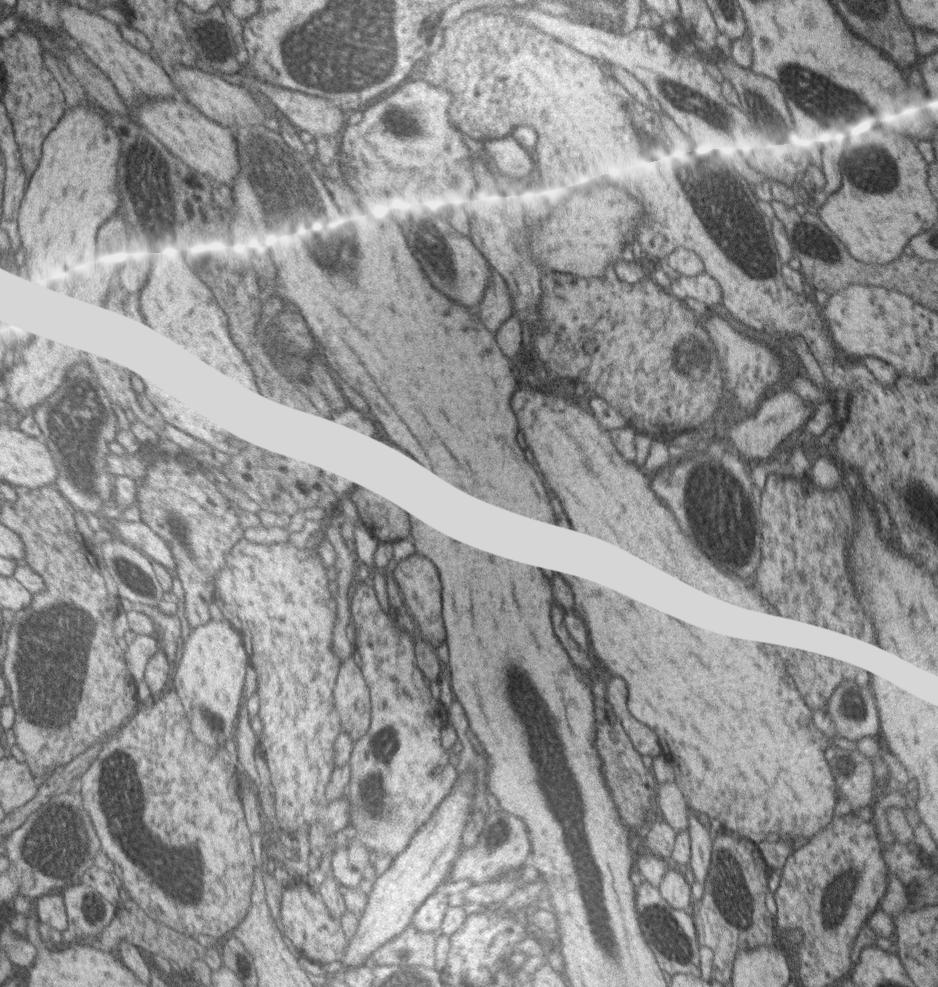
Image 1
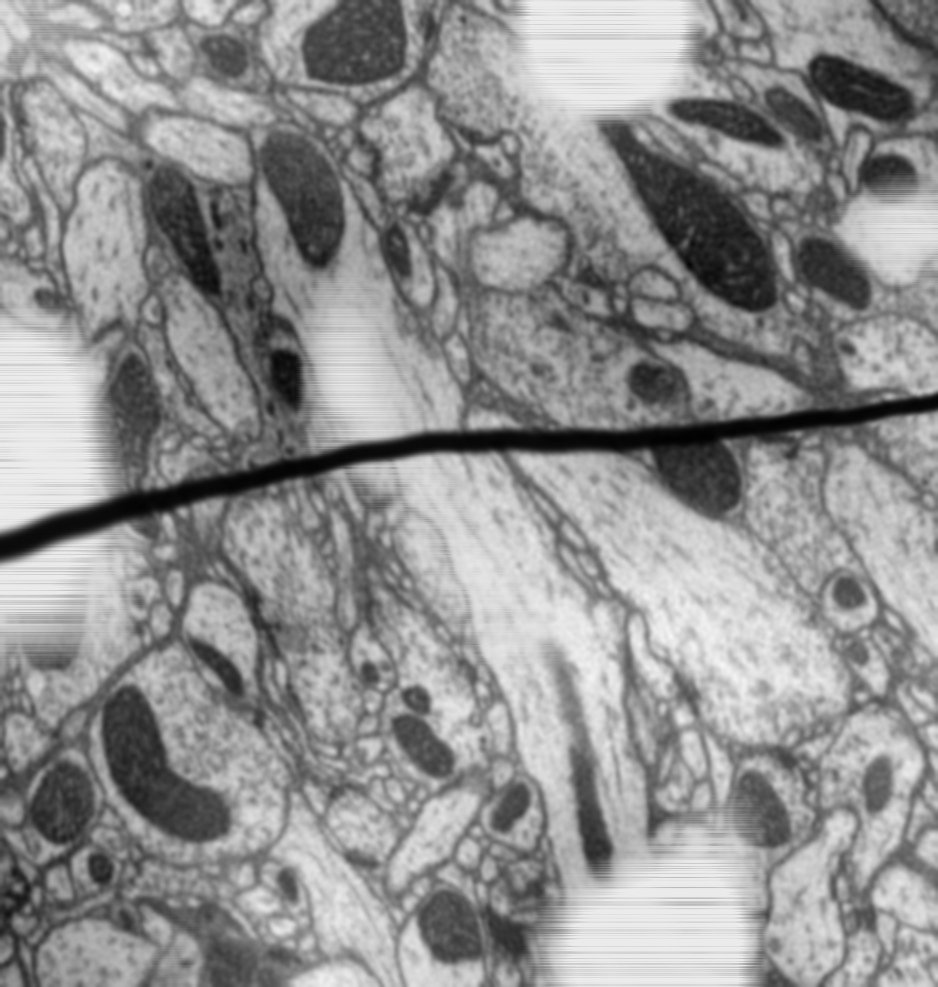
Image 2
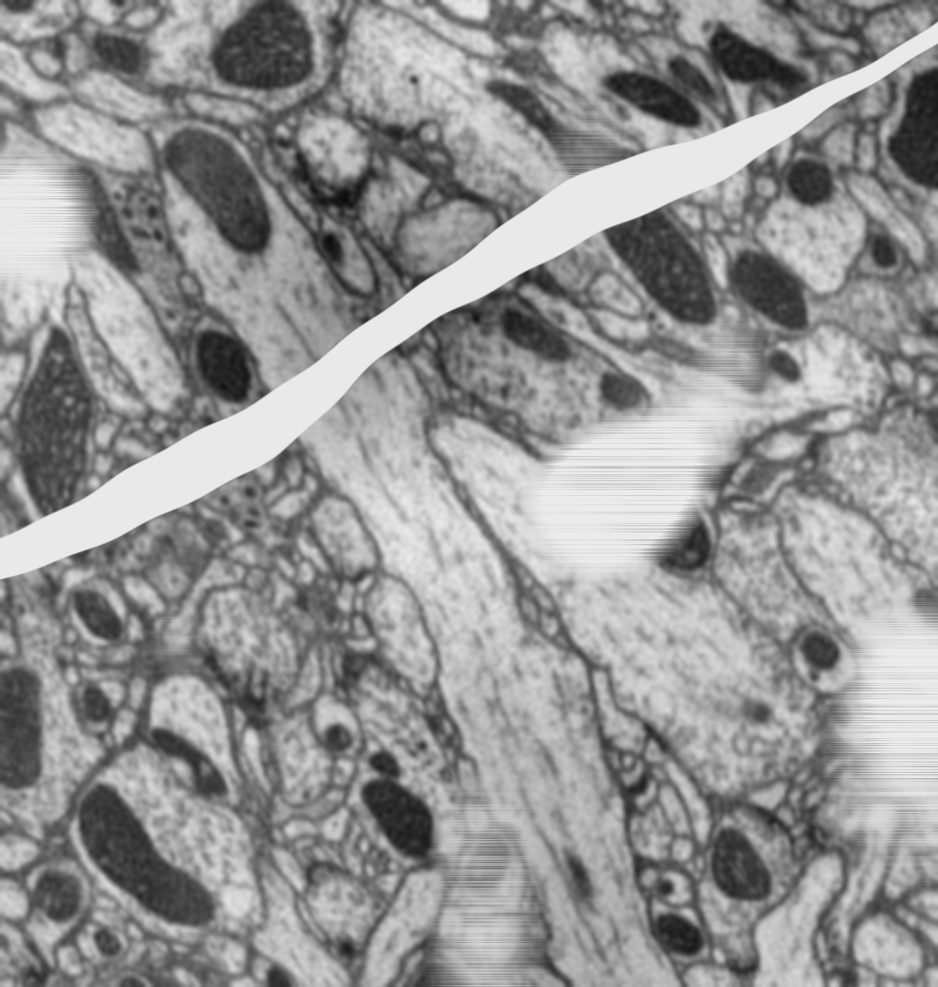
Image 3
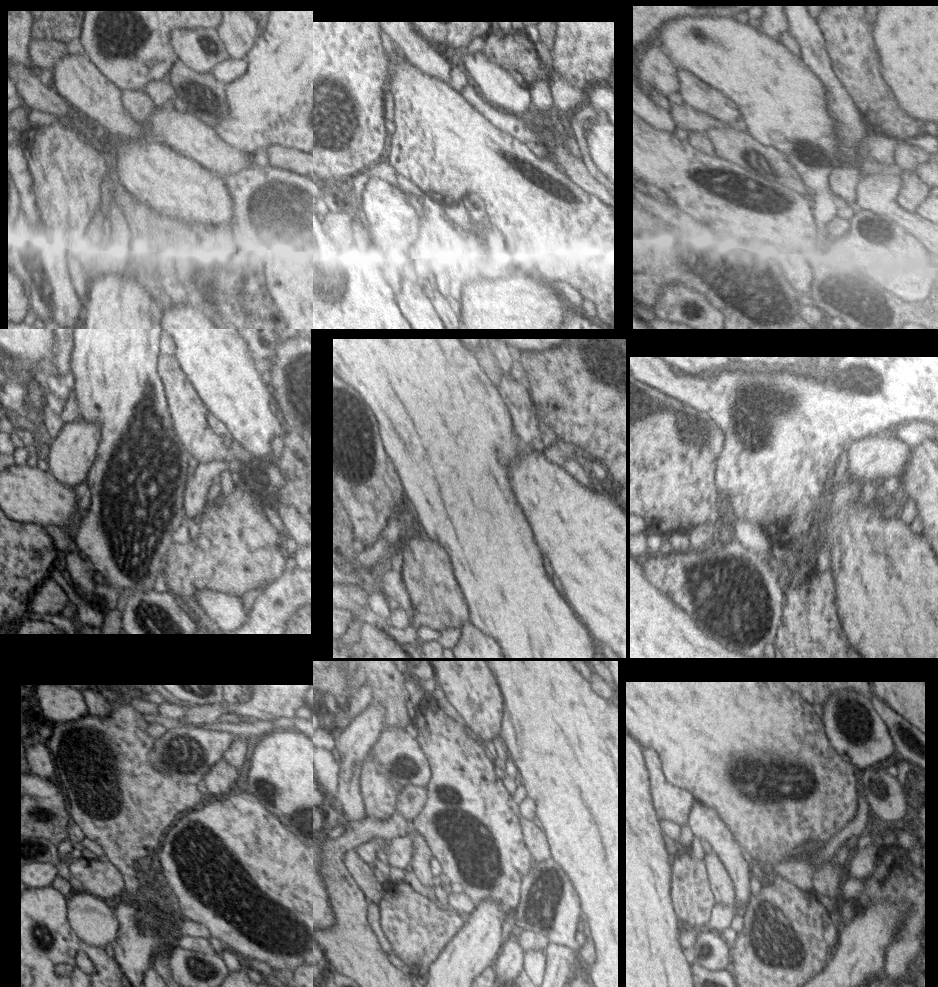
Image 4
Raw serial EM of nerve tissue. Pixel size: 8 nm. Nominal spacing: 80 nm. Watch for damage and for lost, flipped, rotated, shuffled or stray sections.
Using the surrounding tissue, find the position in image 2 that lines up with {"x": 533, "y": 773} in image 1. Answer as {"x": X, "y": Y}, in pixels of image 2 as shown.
{"x": 561, "y": 738}

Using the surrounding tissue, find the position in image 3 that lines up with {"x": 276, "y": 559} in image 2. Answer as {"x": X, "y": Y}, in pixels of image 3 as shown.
{"x": 249, "y": 636}

